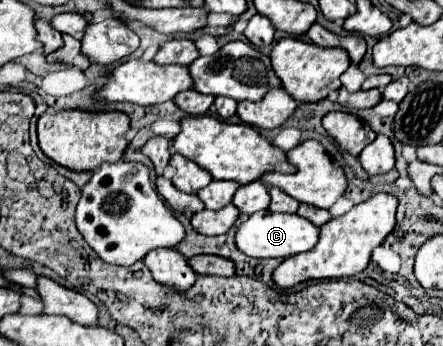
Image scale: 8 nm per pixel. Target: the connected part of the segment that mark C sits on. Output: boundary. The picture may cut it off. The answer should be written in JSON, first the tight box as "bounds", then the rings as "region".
{"bounds":[237,212,319,258],"region":[[[255,212],[237,230],[237,248],[251,258],[289,258],[311,250],[319,240],[319,228],[299,214],[279,214],[279,212]]]}

